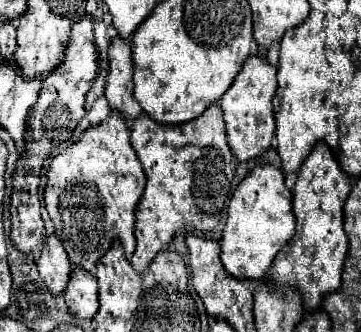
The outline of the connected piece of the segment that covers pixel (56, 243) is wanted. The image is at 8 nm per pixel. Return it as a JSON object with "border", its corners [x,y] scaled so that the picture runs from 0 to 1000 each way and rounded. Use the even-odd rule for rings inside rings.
{"border":[[[127,711],[116,759],[100,783],[105,819],[116,843],[127,849],[133,873],[144,886],[172,886],[177,867],[188,861],[194,825],[199,825],[199,795],[188,783],[188,765],[172,741],[172,729],[155,711]]]}

